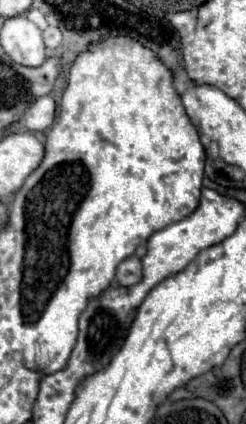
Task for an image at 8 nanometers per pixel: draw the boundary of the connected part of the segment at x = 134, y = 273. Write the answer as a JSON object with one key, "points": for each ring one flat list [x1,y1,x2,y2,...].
{"points":[[136,256,126,258,124,262,118,264,116,268,116,282,120,286,132,286,142,278,142,264]]}

